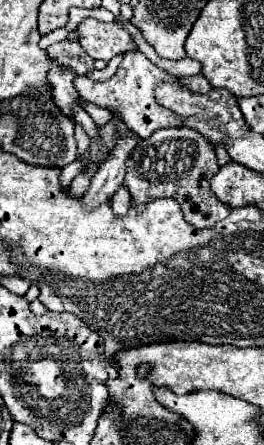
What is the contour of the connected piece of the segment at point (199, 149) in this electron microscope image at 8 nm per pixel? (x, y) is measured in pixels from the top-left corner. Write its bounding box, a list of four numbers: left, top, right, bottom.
[124,127,232,229]

